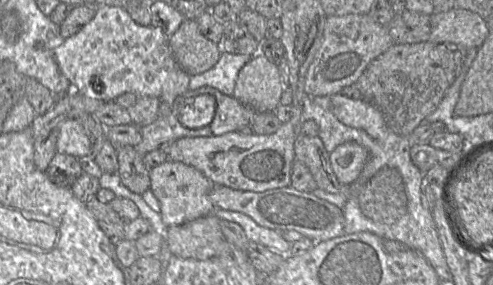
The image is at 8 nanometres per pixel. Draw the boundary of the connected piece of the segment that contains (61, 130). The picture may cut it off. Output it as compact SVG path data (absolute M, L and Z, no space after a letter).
M76 119L61 122L58 127L56 150L76 158L92 154L92 142L83 125Z

